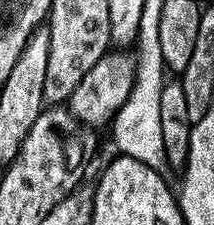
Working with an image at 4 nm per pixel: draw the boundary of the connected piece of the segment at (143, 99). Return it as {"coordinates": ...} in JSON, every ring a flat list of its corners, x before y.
{"coordinates":[[150,16,142,18,138,29,137,45,146,47,143,48,142,55,139,53,135,57,132,92,128,92,128,100,124,100,120,112,116,112,112,131,114,130,114,146,118,154,132,156,132,160,140,160,153,170,161,171,167,165,164,156,164,135,160,132,160,88,164,81,164,67,162,57,156,53,155,42,155,19]]}

